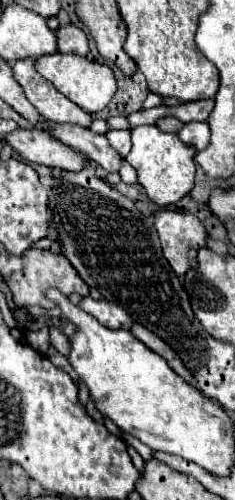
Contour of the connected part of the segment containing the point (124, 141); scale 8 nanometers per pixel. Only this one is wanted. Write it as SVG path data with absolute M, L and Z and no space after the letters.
M126 129L126 131L108 131L106 137L108 137L110 145L112 145L122 157L126 157L126 155L130 153L132 143L130 143L130 131L128 131L128 129Z

